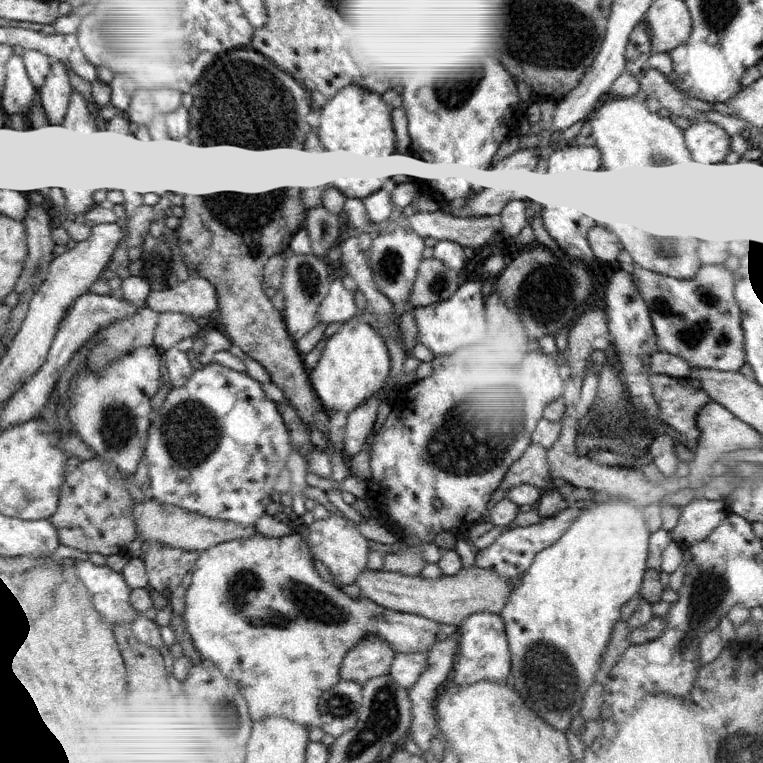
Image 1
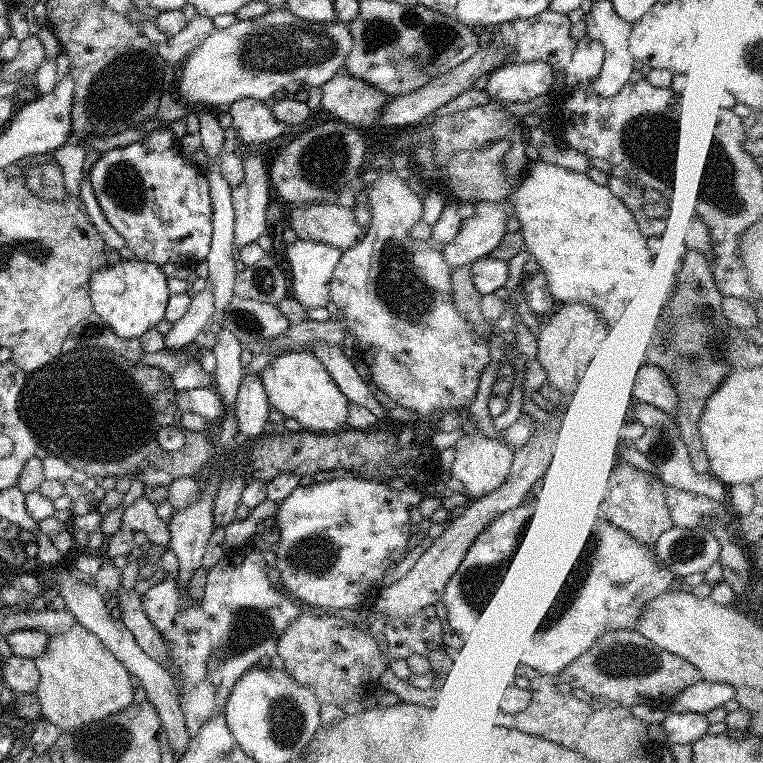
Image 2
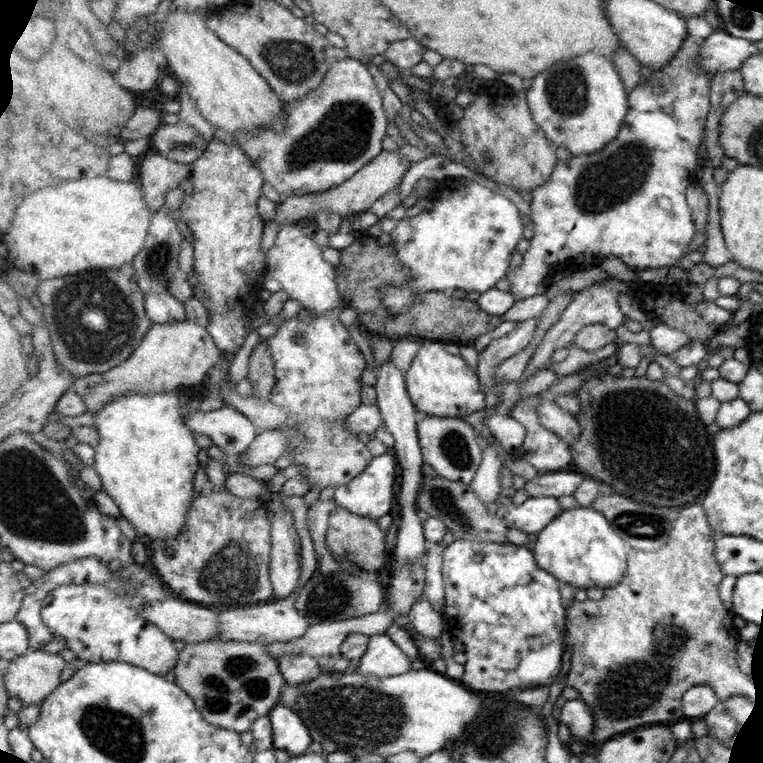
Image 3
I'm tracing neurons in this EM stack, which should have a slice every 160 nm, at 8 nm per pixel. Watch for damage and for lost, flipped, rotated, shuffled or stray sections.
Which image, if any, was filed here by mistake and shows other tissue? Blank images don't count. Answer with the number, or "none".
none

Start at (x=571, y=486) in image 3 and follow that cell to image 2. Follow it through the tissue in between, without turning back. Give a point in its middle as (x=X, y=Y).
(x=203, y=307)

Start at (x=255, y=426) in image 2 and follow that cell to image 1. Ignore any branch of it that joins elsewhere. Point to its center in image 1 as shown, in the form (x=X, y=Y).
(x=337, y=306)

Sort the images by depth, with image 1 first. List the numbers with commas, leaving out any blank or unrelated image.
1, 2, 3

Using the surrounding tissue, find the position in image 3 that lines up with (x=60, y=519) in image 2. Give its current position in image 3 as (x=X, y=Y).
(x=714, y=353)

